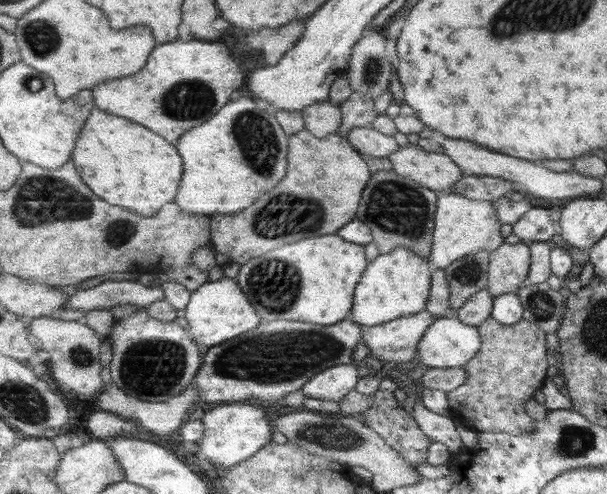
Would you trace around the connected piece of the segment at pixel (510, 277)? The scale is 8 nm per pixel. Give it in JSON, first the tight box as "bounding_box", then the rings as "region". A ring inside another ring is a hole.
{"bounding_box":[488,242,529,296],"region":[[[525,242],[500,244],[491,252],[488,266],[488,294],[498,296],[504,293],[516,293],[518,284],[525,283],[529,268],[529,248]]]}

